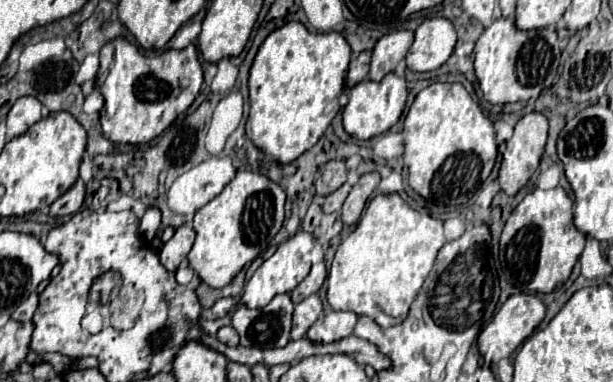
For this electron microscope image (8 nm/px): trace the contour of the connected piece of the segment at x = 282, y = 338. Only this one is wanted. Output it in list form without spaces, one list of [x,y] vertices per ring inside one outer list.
[[[288,294],[274,296],[274,300],[258,310],[250,310],[246,306],[240,306],[232,314],[232,328],[240,334],[240,346],[252,346],[252,348],[284,348],[290,342],[290,328],[292,328],[292,310],[294,304]]]

